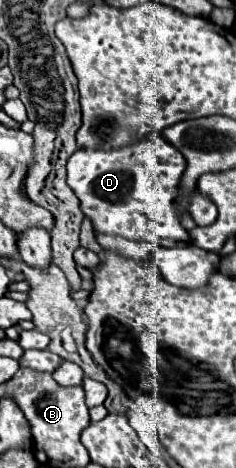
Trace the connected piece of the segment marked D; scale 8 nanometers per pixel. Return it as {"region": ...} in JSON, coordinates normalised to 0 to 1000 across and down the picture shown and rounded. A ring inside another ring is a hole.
{"region":[[[644,282],[619,299],[593,299],[576,308],[517,312],[500,321],[407,321],[407,316],[331,316],[305,338],[288,342],[288,397],[322,406],[331,423],[347,427],[347,453],[390,470],[398,496],[441,500],[500,500],[542,513],[627,513],[661,517],[678,526],[797,526],[805,504],[763,479],[754,466],[754,440],[737,427],[771,415],[763,389],[771,372],[788,363],[780,333],[695,299],[686,286]]]}

